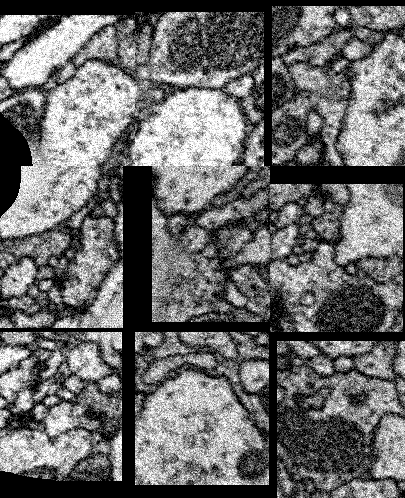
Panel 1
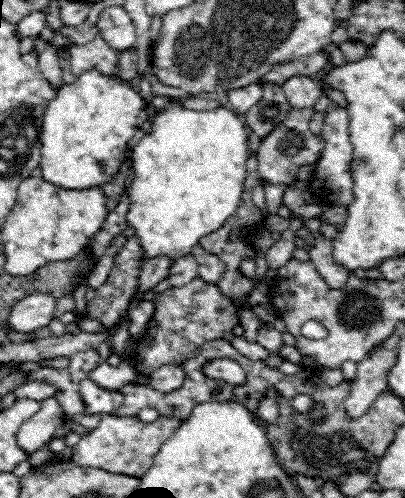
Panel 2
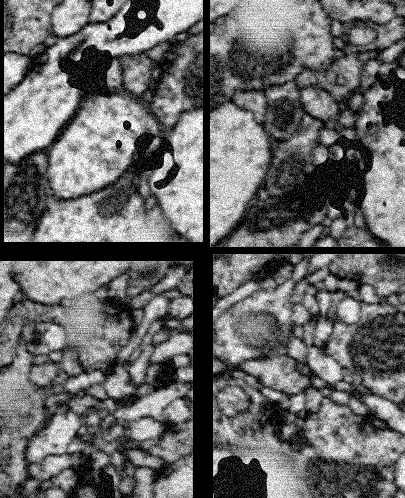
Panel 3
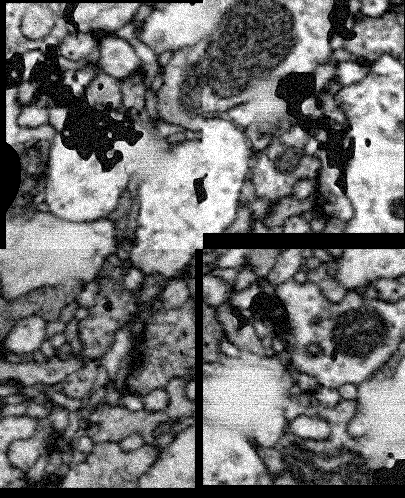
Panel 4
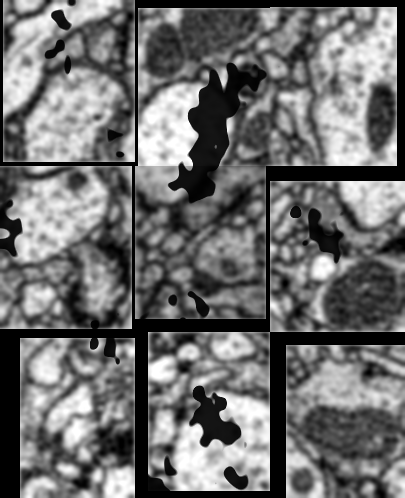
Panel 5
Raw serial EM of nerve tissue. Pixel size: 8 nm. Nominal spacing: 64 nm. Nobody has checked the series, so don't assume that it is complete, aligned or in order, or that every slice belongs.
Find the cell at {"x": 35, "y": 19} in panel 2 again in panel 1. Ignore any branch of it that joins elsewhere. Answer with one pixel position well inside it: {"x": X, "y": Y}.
{"x": 19, "y": 22}

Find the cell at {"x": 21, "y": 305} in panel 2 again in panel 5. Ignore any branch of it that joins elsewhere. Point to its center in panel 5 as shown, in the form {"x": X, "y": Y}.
{"x": 36, "y": 296}

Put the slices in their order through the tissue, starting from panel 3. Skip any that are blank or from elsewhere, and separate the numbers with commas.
3, 5, 1, 4, 2

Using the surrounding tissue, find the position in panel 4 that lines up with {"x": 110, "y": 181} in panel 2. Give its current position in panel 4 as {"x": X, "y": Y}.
{"x": 116, "y": 218}

